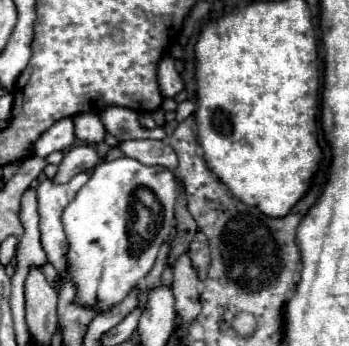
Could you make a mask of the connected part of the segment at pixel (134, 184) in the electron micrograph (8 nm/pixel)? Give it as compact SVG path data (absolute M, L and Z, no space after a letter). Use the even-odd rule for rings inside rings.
M130 157L102 161L92 169L88 183L62 213L68 237L68 273L72 273L72 281L76 281L76 301L80 301L80 305L92 305L92 309L100 315L124 301L136 283L152 269L160 245L170 241L172 229L176 227L174 205L176 177L170 169L148 167ZM138 187L146 187L156 195L164 209L164 221L150 249L132 251L128 235L128 205Z

